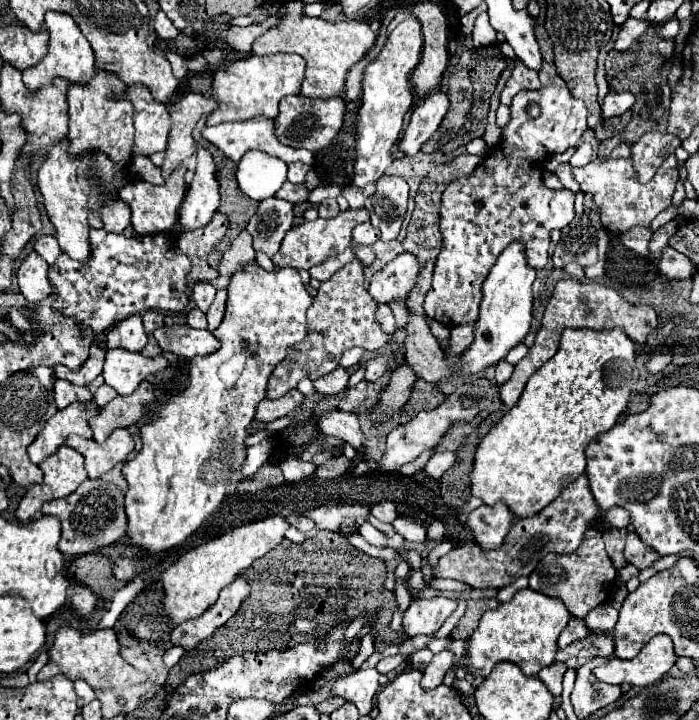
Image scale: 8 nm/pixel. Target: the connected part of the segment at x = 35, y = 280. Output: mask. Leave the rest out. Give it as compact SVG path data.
M33 250L25 256L17 270L19 290L29 302L41 302L51 294L49 286L49 264Z

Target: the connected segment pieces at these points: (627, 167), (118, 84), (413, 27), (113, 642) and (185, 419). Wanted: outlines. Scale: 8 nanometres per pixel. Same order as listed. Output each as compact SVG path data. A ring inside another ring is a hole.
M595 158L583 168L573 168L573 176L581 186L581 192L593 196L595 206L601 214L601 226L609 232L623 234L635 226L647 228L651 220L671 206L671 198L675 194L675 186L679 182L677 168L659 168L653 180L637 182L637 172L633 170L631 158Z
M95 68L95 78L85 82L85 86L81 84L73 84L69 86L67 92L67 104L69 104L69 140L71 140L71 154L83 154L95 148L101 148L105 154L109 154L117 164L125 164L131 158L131 148L133 148L133 104L123 98L123 94L127 92L125 82L121 82L121 78L117 78L117 74L109 74L109 70L101 70Z
M415 16L405 18L395 26L389 34L381 54L367 64L363 74L363 92L361 92L361 106L357 110L357 128L355 128L355 186L365 186L381 178L381 174L393 164L393 146L399 140L403 130L403 120L407 110L413 106L413 86L411 74L421 62L423 50L423 34L421 22Z
M61 626L55 634L55 642L49 648L49 662L37 674L37 680L49 680L57 674L65 674L71 680L85 680L91 688L125 688L133 684L141 684L147 680L147 674L141 674L131 664L127 664L119 656L119 642L113 628L93 630L89 634L79 632L69 626Z
M249 264L243 272L231 278L227 292L225 318L213 332L221 342L221 348L209 356L193 358L189 362L185 390L173 394L163 404L149 408L149 418L139 426L143 448L133 460L125 462L121 470L129 486L125 492L127 536L131 546L147 554L161 554L181 544L219 510L227 496L231 476L239 472L245 462L249 424L255 418L257 402L265 400L271 372L287 356L287 350L307 336L307 310L313 306L313 296L305 290L297 270L275 268L273 272L267 272L257 264Z

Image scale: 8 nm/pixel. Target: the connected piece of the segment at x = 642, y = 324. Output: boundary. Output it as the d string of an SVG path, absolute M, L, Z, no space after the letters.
M559 280L553 296L545 308L543 324L537 332L535 344L529 348L529 354L517 362L513 376L501 384L501 400L511 408L517 404L525 382L529 376L539 370L547 360L551 360L559 348L561 332L567 326L581 326L581 328L621 328L633 342L645 344L645 338L651 330L657 328L657 312L651 306L633 306L623 296L619 296L613 288L605 288L599 282L579 282L579 280Z

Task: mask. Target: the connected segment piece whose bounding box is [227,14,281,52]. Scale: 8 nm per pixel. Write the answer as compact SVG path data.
M273 14L269 16L267 20L259 20L251 26L231 26L229 32L227 32L227 44L235 50L241 50L241 52L251 52L251 46L253 46L253 40L257 40L263 32L267 32L269 28L277 26L279 16Z

